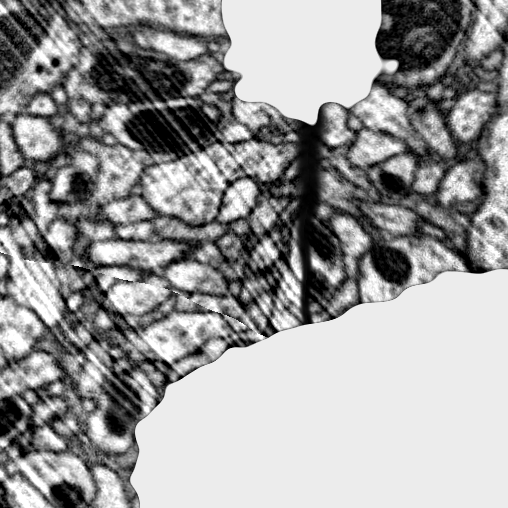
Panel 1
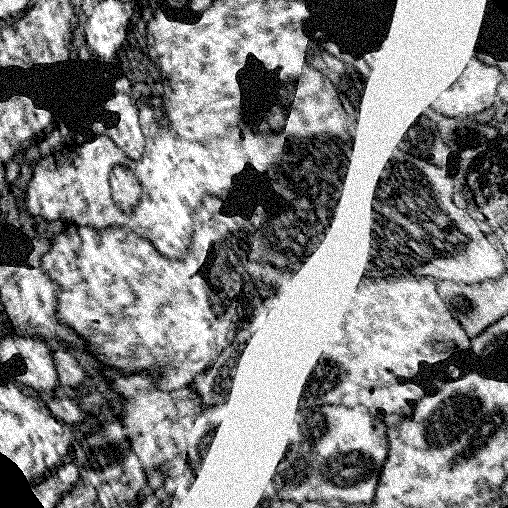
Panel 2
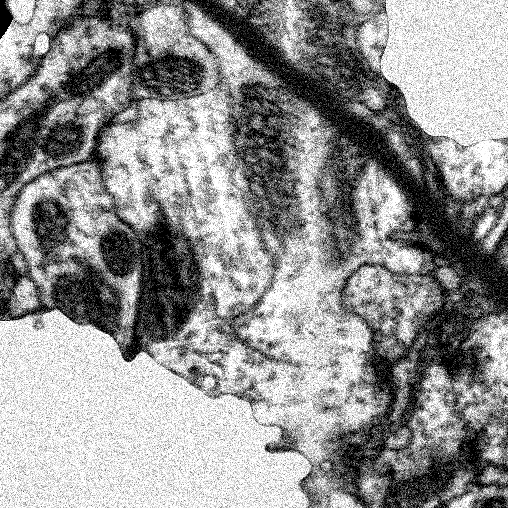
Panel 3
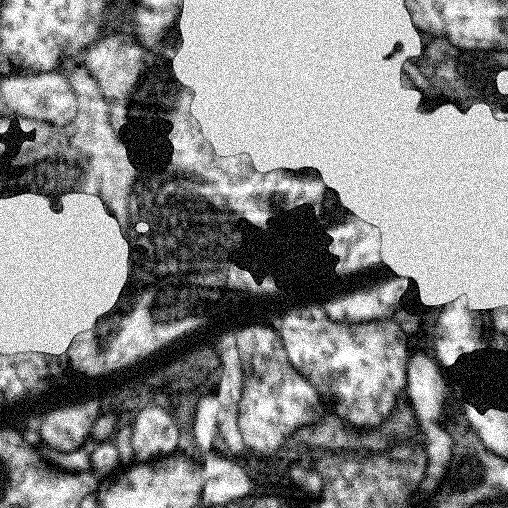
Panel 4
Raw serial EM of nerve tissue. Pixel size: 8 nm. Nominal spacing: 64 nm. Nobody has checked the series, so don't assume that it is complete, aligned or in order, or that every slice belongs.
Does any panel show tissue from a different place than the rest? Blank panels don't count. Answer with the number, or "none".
1

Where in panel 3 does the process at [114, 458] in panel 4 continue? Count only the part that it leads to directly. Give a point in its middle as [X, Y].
[485, 225]

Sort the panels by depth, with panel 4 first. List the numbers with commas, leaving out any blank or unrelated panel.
4, 3, 2

